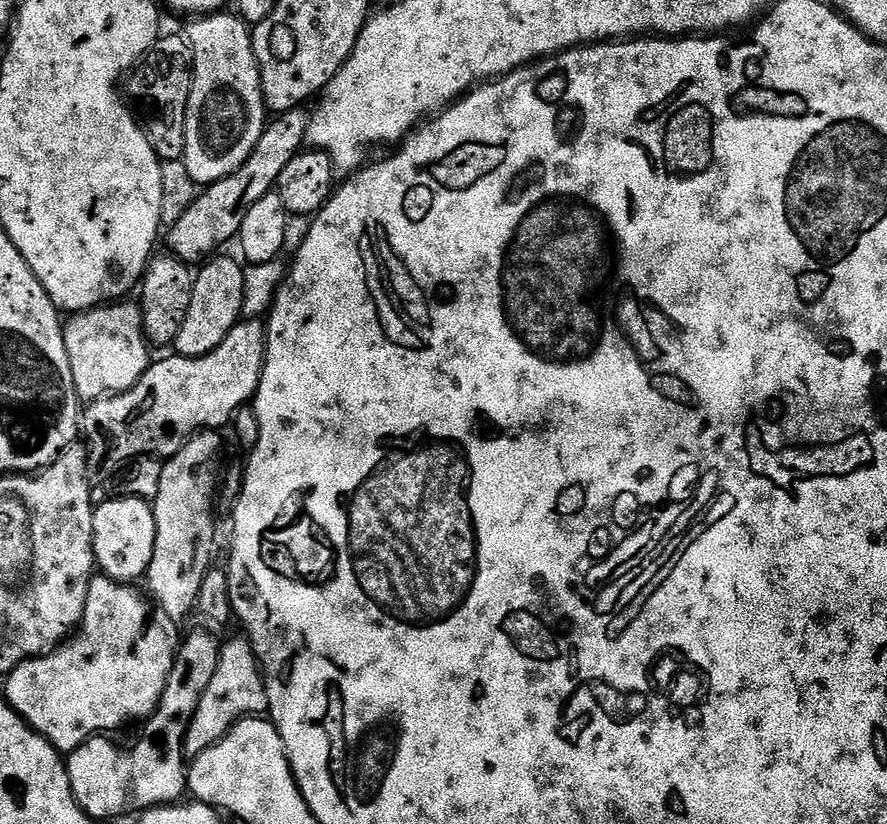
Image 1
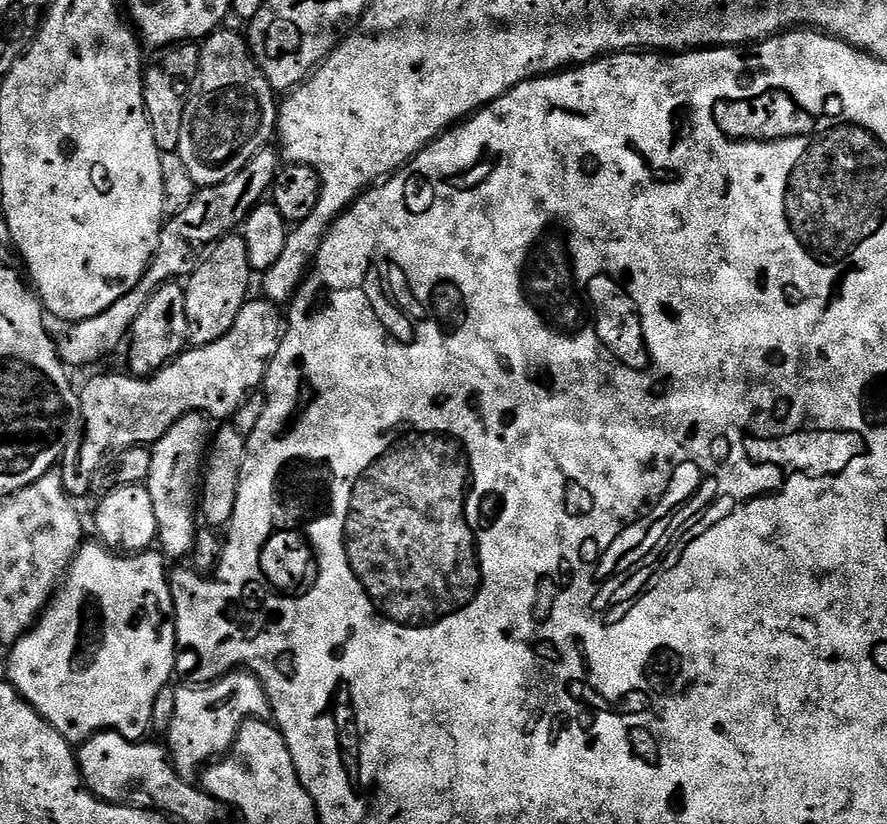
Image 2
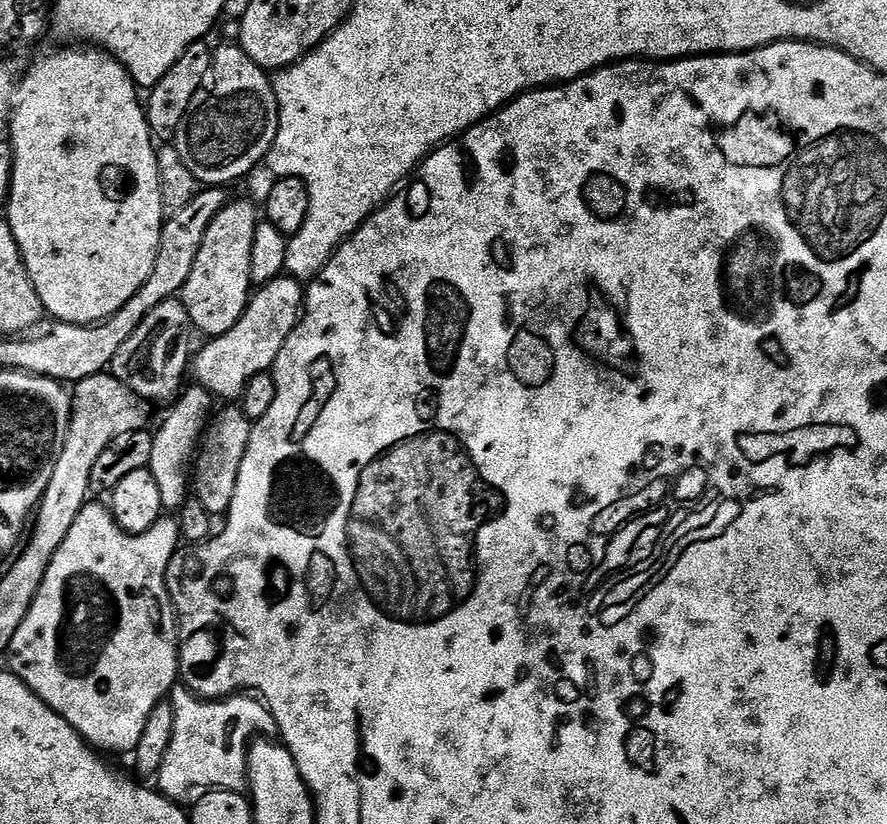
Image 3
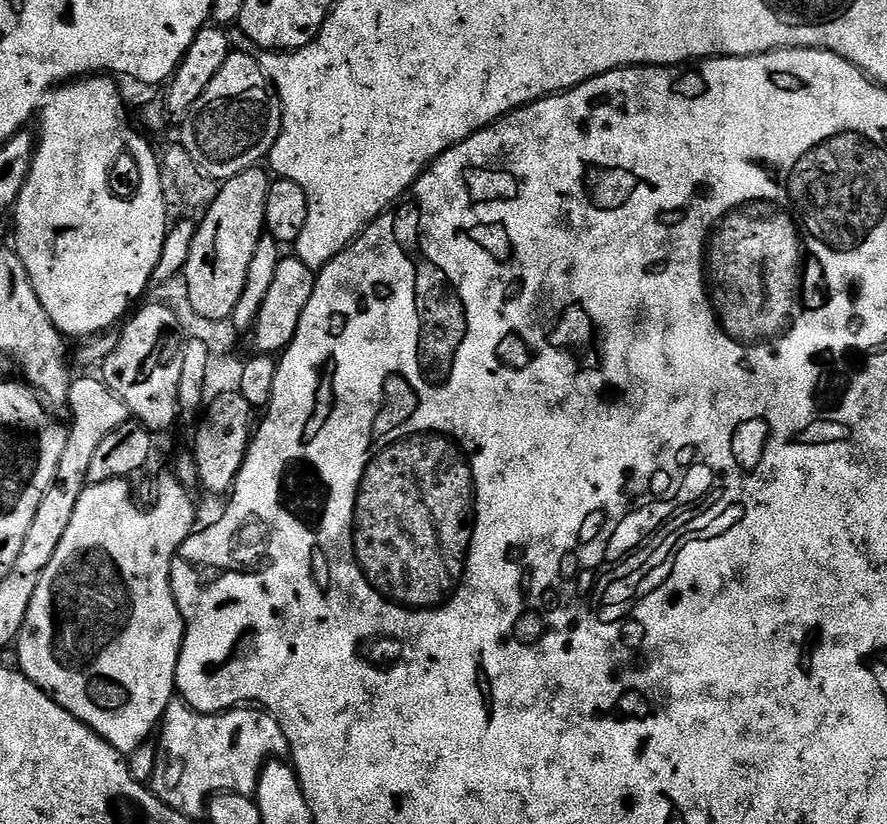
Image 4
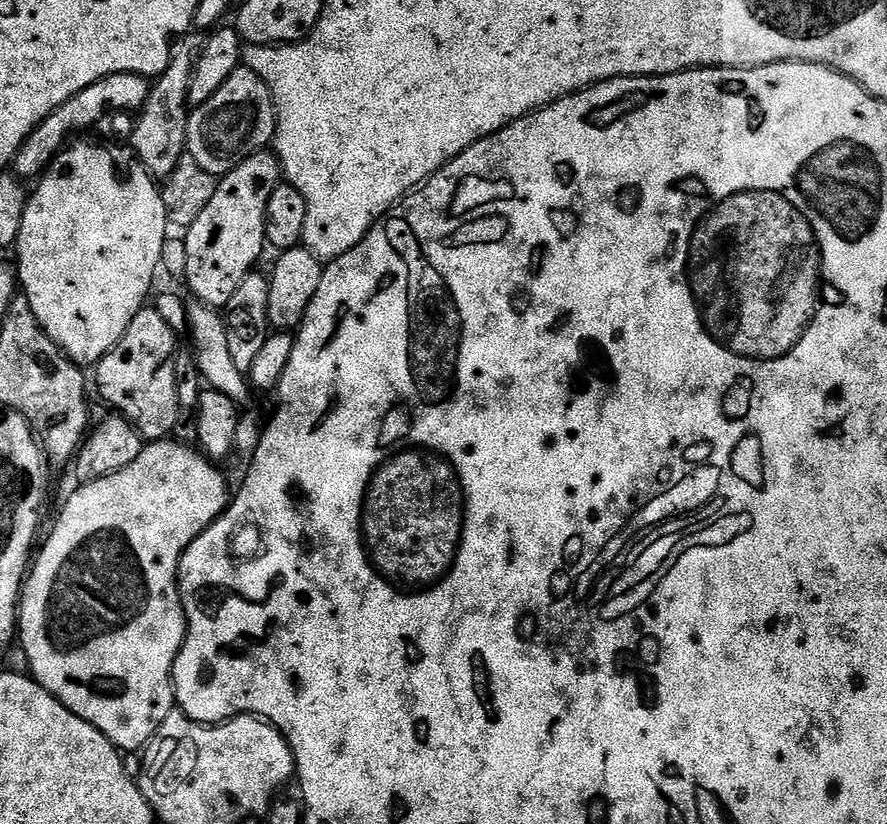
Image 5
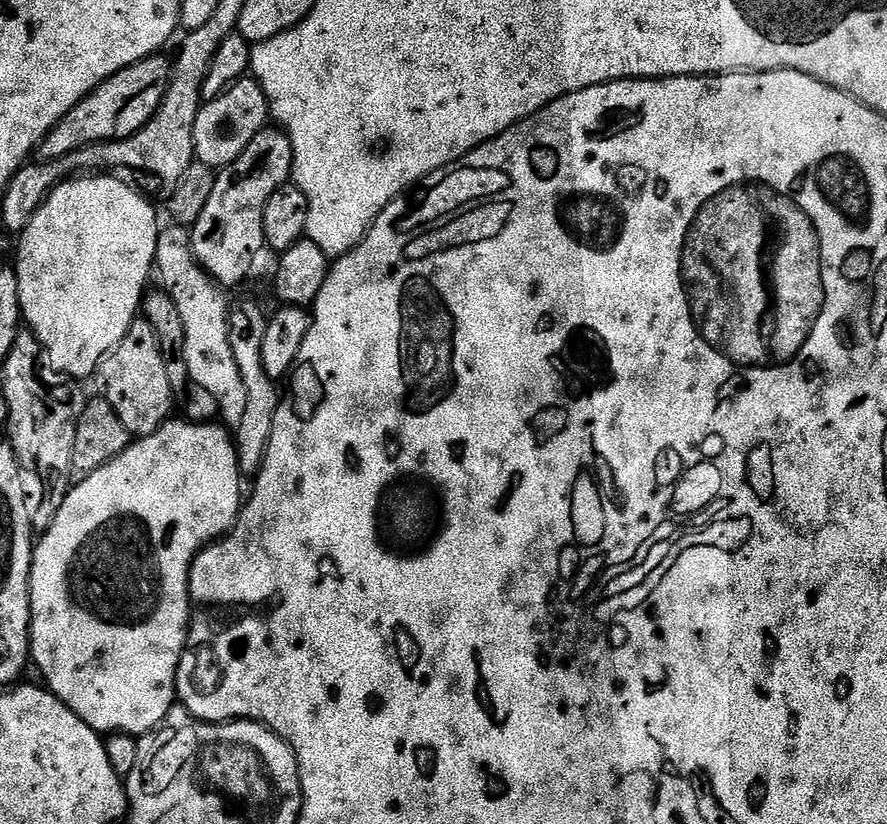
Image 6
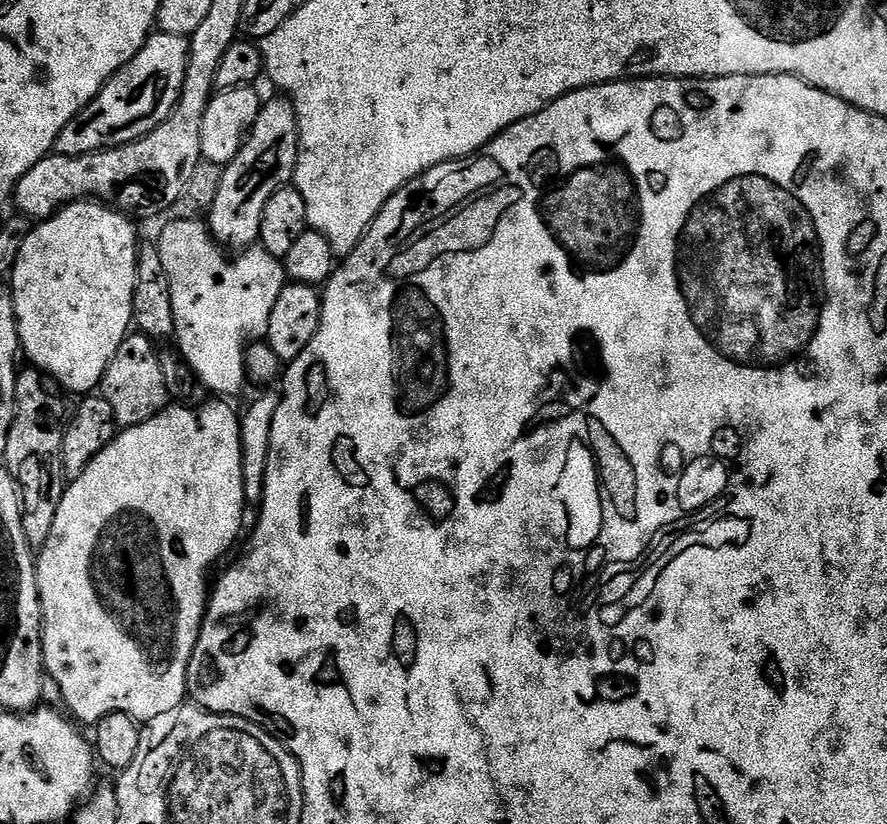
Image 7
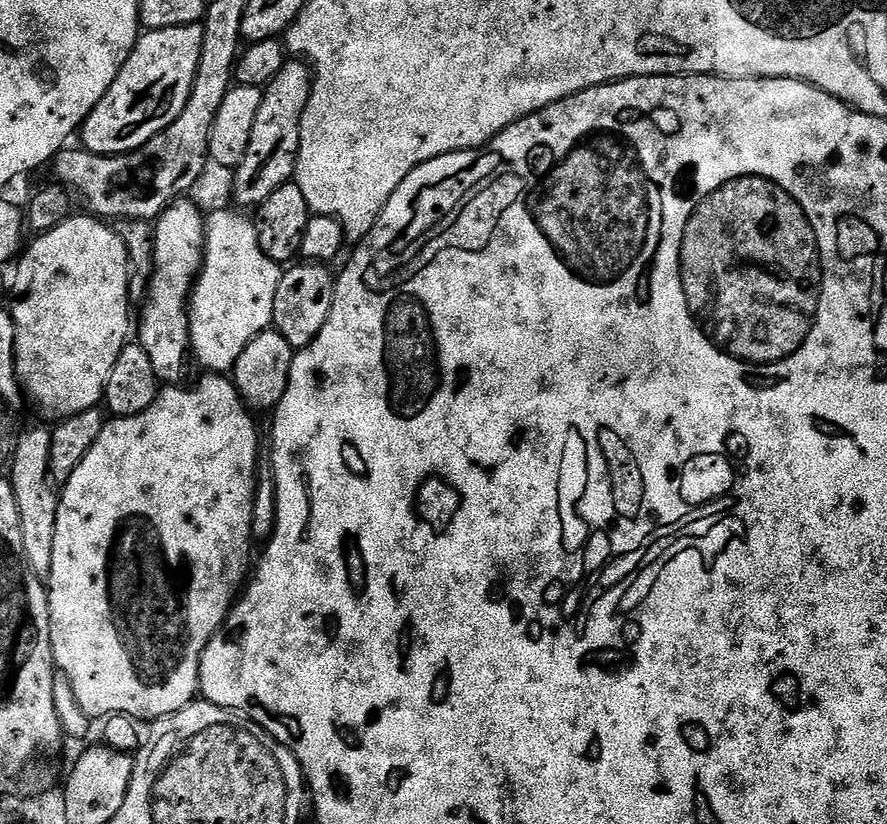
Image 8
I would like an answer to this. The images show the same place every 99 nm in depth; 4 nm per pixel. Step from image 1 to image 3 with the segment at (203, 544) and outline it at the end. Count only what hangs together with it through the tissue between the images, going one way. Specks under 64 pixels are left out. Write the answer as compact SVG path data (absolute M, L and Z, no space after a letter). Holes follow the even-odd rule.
M199 386L185 387L180 395L176 397L174 403L167 409L168 417L160 424L160 429L155 429L152 441L154 442L154 450L150 450L150 462L147 469L152 472L154 479L158 482L158 491L162 498L162 508L164 510L179 510L190 497L190 469L194 464L194 457L201 445L201 439L208 427L210 417L213 415L214 397L211 392L205 391Z

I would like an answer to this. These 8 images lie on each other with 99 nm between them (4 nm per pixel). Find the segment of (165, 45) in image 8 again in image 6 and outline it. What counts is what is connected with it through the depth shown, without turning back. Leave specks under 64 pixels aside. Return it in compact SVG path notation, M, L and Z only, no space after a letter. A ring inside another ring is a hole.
M164 54L147 56L137 64L126 66L126 70L118 70L109 80L103 80L93 92L70 114L66 114L50 130L50 134L40 144L38 156L41 161L60 160L66 154L77 152L87 144L103 144L110 140L125 140L133 136L158 110L162 98L168 89L172 77L172 64Z

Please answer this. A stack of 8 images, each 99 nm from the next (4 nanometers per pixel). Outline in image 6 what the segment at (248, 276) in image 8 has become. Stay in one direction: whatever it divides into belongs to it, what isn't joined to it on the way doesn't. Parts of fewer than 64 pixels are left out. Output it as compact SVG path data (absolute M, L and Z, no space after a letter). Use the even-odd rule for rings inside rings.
M165 227L158 238L156 247L155 271L160 272L160 280L163 291L170 292L178 310L182 313L182 326L186 326L186 370L189 381L202 386L214 398L217 403L219 419L223 427L234 430L242 419L242 413L246 410L246 386L242 383L242 374L238 374L238 362L234 362L234 350L230 350L230 338L228 337L228 306L229 297L225 289L217 284L196 260L192 253L192 242L189 233L183 227Z

